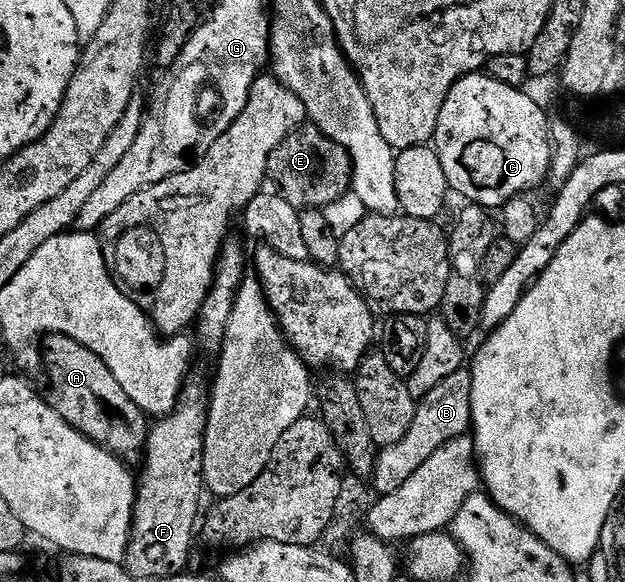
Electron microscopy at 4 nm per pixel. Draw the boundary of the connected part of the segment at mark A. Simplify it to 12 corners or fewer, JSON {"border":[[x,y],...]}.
{"border":[[73,338],[42,342],[46,401],[128,464],[149,415]]}

